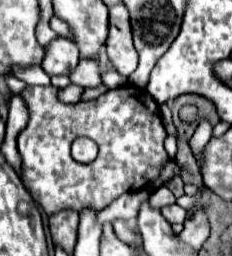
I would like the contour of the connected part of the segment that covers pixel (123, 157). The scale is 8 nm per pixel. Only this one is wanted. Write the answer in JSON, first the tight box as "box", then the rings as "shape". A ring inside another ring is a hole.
{"box":[18,85,168,215],"shape":[[[52,85],[26,87],[20,97],[30,115],[18,135],[22,181],[46,215],[54,215],[62,209],[74,209],[78,213],[82,209],[104,209],[122,193],[148,187],[168,161],[160,109],[146,89],[140,91],[132,85],[110,89],[98,99],[82,101],[76,107],[66,107],[58,101],[58,87]],[[76,137],[90,137],[98,143],[98,161],[80,165],[72,159],[70,145]]]}

